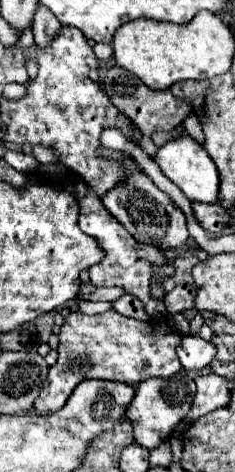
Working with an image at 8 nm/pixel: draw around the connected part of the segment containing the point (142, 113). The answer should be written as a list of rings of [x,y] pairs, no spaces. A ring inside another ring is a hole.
[[[114,66],[106,72],[104,80],[104,92],[108,94],[108,98],[112,100],[112,104],[126,116],[130,118],[136,128],[142,132],[142,138],[140,146],[149,156],[154,157],[159,150],[158,147],[150,147],[150,136],[152,132],[158,132],[158,130],[172,130],[176,126],[180,126],[184,122],[184,118],[192,112],[190,104],[176,98],[170,90],[150,90],[148,86],[144,86],[140,80],[136,78],[130,78],[120,66]]]

